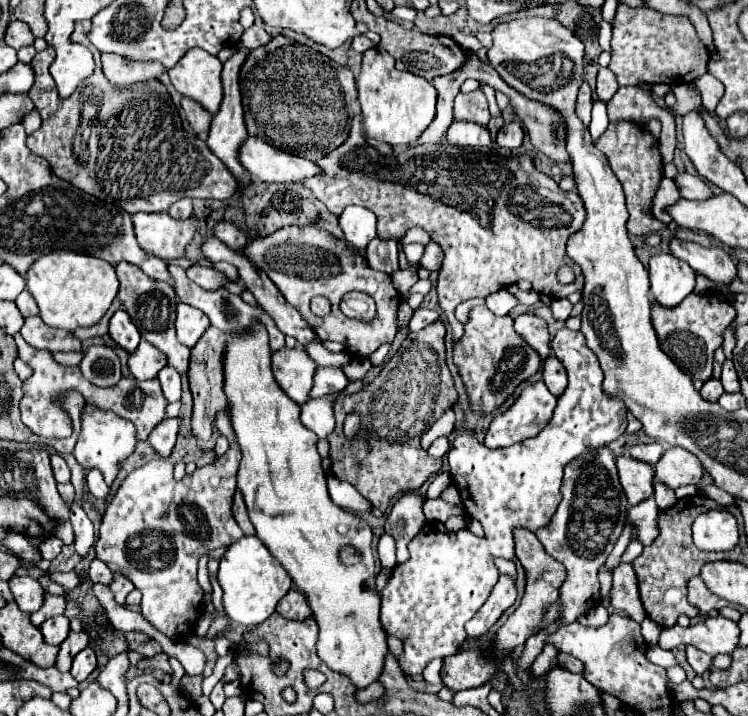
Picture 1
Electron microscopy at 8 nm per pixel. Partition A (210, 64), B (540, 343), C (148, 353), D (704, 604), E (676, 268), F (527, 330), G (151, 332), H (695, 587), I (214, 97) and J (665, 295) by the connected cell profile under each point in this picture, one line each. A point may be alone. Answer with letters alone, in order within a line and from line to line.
A I
B F
C
D H
E J
G

